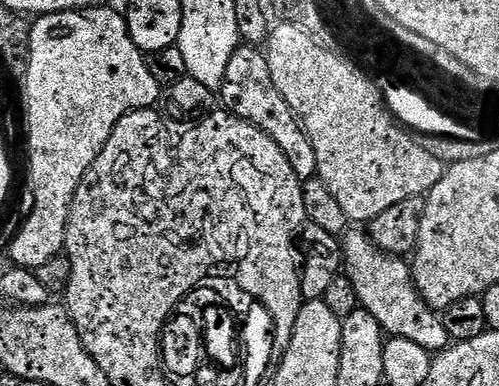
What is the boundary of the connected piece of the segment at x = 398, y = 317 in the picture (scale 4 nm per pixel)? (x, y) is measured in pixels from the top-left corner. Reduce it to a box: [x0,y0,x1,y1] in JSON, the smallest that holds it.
[341,227,451,355]

